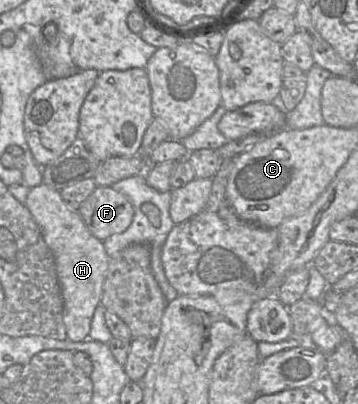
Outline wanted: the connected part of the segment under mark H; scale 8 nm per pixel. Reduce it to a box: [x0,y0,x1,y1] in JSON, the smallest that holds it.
[25,184,110,342]

